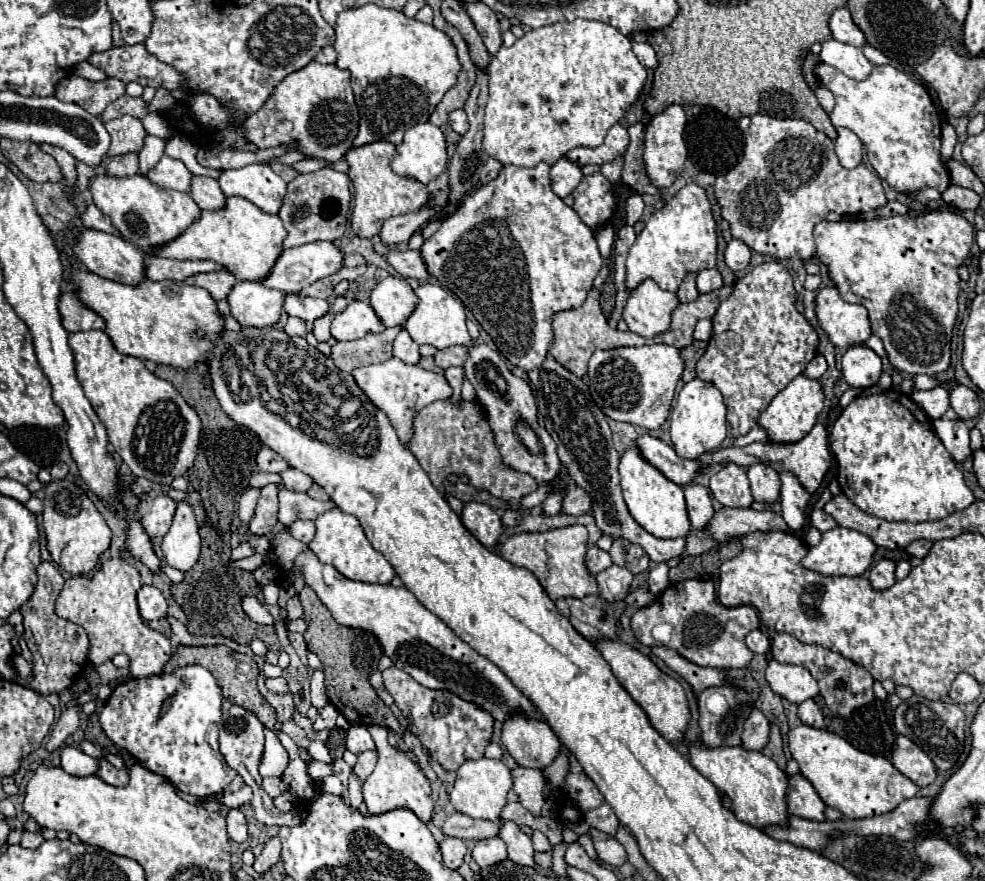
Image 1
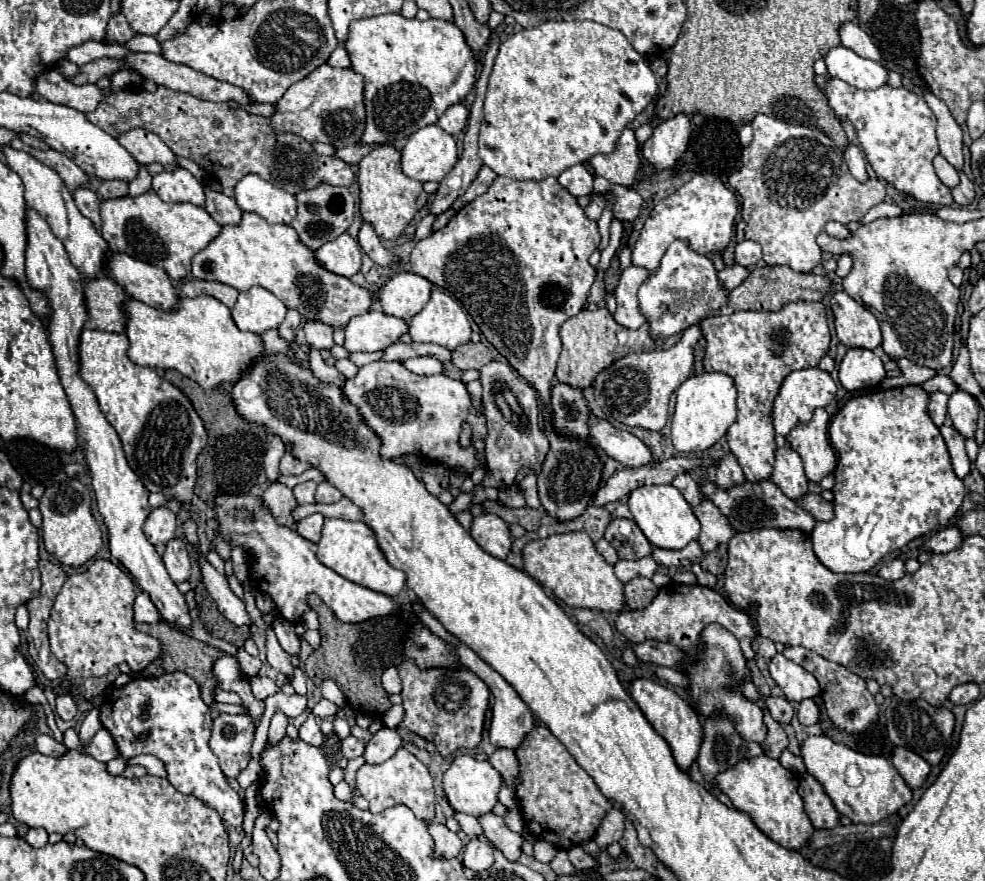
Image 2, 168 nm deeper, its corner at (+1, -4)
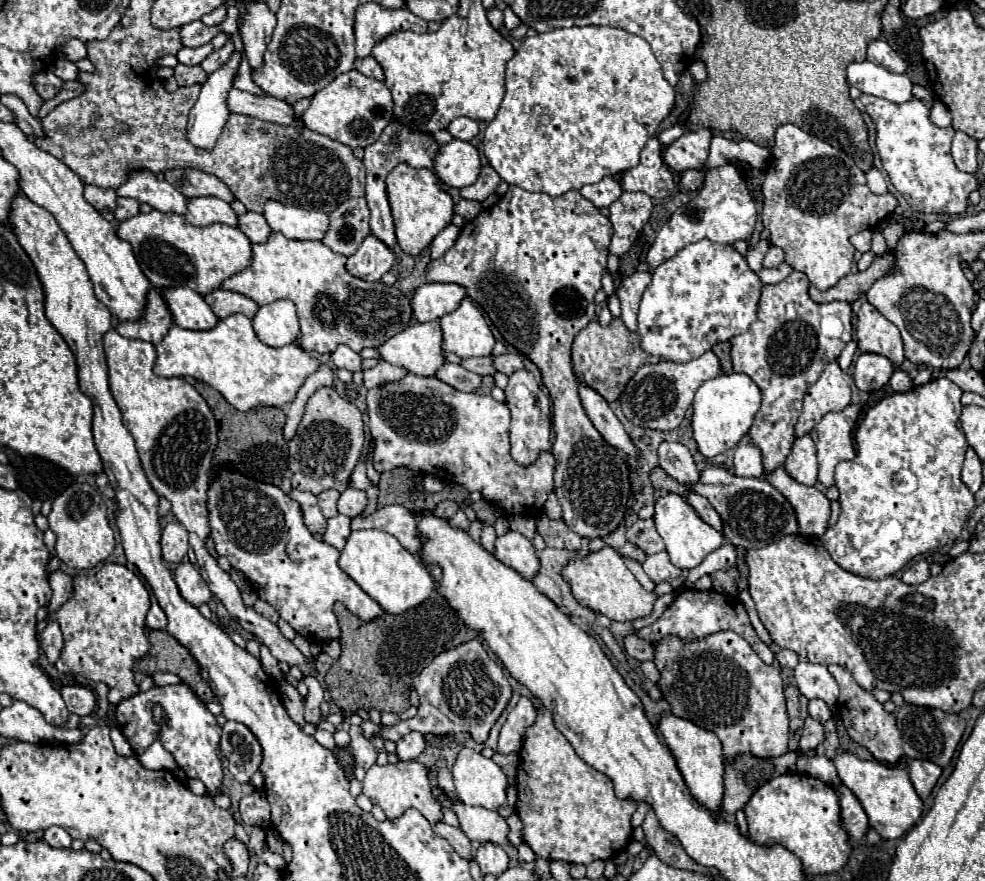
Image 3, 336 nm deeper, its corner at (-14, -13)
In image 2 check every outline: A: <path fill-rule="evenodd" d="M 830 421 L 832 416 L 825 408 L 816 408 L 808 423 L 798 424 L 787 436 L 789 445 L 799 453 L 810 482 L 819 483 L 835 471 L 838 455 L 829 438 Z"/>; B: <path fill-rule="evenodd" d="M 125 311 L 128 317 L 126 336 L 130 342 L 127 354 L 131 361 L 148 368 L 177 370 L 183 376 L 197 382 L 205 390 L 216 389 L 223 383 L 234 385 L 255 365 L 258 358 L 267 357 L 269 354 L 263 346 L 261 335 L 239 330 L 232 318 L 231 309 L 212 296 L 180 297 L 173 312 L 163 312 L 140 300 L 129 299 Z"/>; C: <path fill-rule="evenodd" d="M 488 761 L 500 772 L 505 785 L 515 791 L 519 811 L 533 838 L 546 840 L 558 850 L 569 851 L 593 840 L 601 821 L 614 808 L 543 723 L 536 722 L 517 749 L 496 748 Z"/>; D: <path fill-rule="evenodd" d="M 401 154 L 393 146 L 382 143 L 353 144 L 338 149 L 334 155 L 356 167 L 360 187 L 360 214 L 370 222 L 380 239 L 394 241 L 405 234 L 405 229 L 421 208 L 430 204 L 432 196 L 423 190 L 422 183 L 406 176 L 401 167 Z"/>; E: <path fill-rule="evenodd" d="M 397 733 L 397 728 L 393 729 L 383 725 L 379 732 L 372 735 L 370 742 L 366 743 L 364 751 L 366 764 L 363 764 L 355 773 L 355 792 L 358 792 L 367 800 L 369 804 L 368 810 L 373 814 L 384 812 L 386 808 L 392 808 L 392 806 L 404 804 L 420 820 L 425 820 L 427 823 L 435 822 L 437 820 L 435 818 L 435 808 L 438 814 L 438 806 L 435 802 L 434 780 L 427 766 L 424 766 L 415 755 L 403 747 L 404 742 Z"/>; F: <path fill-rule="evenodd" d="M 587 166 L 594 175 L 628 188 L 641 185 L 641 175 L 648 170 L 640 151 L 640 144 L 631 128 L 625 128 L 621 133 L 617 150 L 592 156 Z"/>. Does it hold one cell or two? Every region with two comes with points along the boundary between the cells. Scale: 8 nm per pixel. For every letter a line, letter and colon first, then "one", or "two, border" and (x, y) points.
A: one
B: one
C: two, border (514, 750), (518, 762), (518, 781), (515, 790)
D: two, border (382, 145), (369, 151), (358, 162), (356, 167)
E: two, border (402, 747), (379, 763), (366, 763)
F: one

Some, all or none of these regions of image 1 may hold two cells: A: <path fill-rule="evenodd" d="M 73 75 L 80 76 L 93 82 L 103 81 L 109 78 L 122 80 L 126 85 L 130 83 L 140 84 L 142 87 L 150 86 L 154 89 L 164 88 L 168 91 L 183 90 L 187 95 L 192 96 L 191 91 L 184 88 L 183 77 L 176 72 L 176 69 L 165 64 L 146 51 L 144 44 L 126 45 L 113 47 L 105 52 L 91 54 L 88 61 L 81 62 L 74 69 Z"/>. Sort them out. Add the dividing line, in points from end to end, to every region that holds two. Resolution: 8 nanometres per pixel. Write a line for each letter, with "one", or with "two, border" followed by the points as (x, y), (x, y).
A: two, border (86, 61), (99, 67), (109, 76)

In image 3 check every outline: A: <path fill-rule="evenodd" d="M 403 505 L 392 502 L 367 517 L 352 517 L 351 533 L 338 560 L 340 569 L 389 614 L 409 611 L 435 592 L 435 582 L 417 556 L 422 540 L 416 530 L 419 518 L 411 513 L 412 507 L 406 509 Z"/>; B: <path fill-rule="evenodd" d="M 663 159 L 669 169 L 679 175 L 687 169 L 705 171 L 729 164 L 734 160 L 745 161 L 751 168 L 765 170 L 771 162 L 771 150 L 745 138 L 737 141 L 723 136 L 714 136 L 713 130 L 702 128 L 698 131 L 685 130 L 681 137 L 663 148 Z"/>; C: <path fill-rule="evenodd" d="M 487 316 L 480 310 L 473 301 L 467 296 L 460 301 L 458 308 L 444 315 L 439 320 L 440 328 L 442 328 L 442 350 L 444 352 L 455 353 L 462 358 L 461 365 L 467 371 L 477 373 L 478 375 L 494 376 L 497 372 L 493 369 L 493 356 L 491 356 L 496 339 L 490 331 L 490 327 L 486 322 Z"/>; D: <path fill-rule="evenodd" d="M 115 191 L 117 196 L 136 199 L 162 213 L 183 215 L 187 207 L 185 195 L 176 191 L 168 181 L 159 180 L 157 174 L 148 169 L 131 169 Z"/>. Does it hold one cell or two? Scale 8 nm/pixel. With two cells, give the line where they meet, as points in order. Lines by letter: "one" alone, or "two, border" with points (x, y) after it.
A: two, border (351, 531), (365, 528), (384, 530), (391, 534), (407, 550), (416, 555)
B: two, border (713, 135), (709, 142), (708, 154), (703, 164), (703, 169)
C: two, border (490, 356), (472, 356), (462, 359)
D: one

